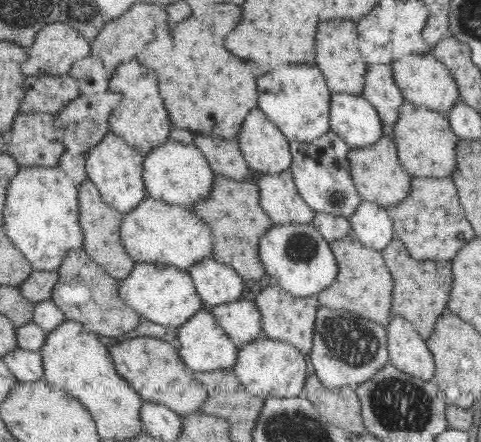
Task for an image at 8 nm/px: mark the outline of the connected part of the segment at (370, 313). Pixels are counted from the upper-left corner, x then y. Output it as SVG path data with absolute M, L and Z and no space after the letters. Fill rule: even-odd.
M344 236L340 240L332 240L329 245L336 257L336 263L338 263L338 276L336 276L334 284L330 284L326 290L318 292L318 304L331 309L356 312L385 327L392 315L390 306L394 281L392 281L390 269L386 266L381 251L362 244L354 236Z

